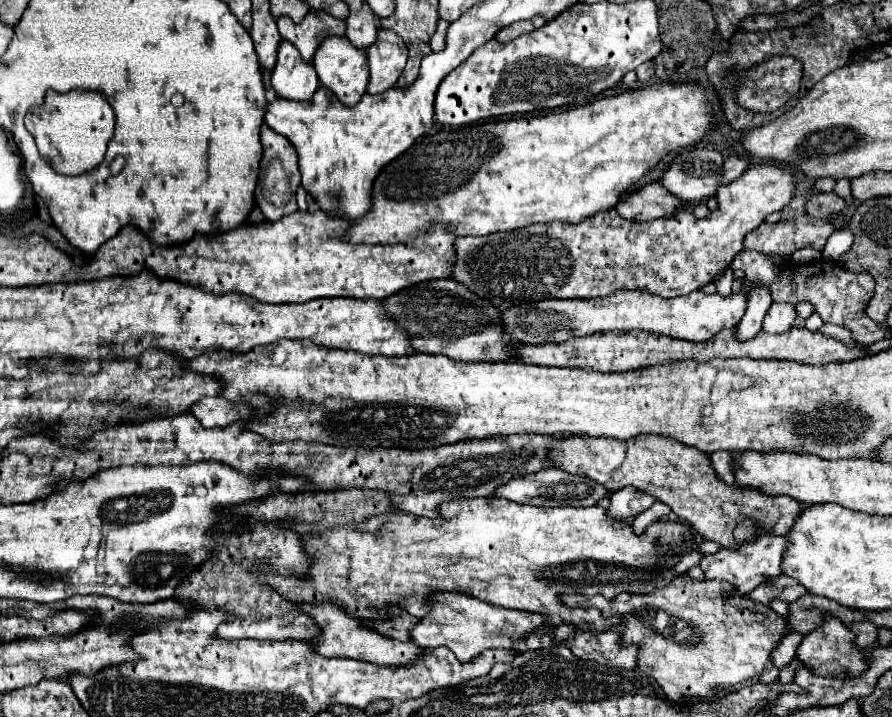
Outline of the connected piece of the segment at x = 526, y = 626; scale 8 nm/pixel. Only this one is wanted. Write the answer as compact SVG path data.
M438 593L430 613L410 633L412 633L412 639L420 647L434 649L434 647L444 645L460 661L470 661L478 653L482 653L484 649L490 649L490 647L510 649L512 643L528 637L530 631L534 631L542 621L544 619L538 613L496 607L496 605L484 603L476 597L460 595L460 593Z

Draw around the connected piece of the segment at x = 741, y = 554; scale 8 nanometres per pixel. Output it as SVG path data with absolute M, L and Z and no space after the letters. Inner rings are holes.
M760 535L760 539L756 539L756 543L744 545L744 547L740 547L740 551L720 549L714 555L704 555L704 559L700 561L700 567L706 575L706 579L726 581L730 585L728 593L748 595L752 589L756 589L762 583L764 575L776 577L782 573L781 563L786 547L788 547L788 535Z

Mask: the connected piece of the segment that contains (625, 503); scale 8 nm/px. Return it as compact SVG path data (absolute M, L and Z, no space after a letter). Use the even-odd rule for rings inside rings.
M624 487L622 491L616 491L610 501L612 505L608 509L608 515L626 521L650 509L656 499L652 499L652 495L644 495L644 491L636 491L636 487Z

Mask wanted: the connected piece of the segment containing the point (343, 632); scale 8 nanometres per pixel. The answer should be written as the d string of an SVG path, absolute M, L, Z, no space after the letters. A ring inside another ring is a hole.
M304 603L302 609L312 615L316 625L322 627L322 637L318 641L314 641L314 645L318 647L318 653L322 653L326 657L364 659L364 661L370 661L376 665L404 665L404 663L414 661L422 653L422 649L416 647L414 643L400 643L394 639L386 639L386 637L378 635L376 631L362 627L356 617L348 617L346 611L342 611L340 607L336 607L332 603L320 603L320 605ZM404 653L408 653L408 655L404 657Z

